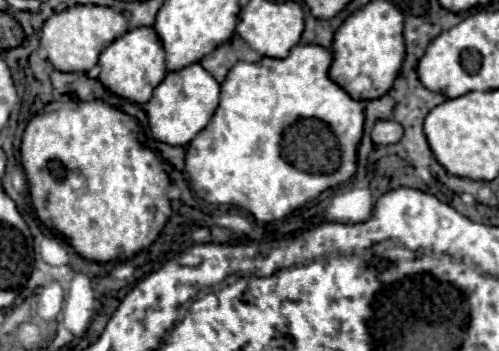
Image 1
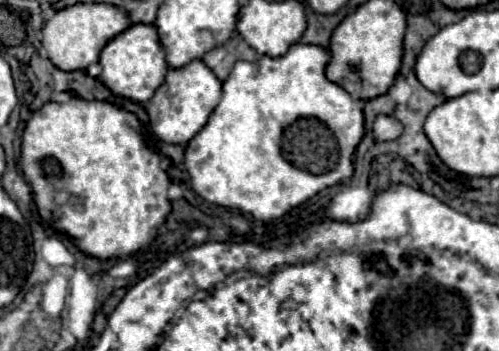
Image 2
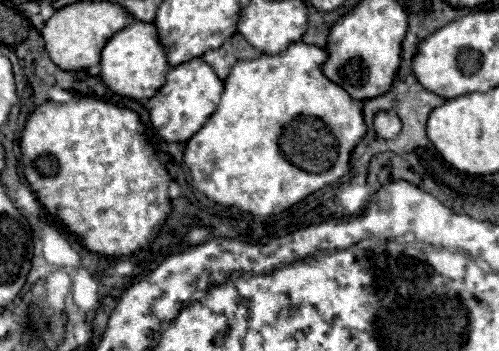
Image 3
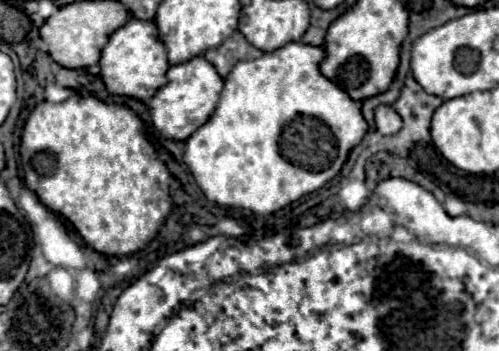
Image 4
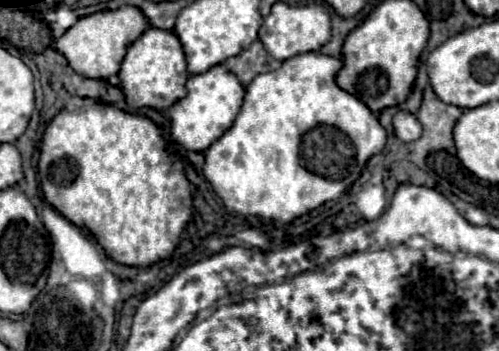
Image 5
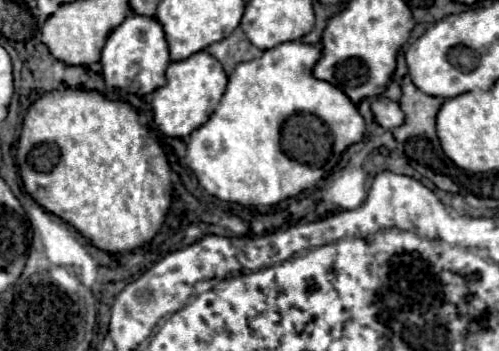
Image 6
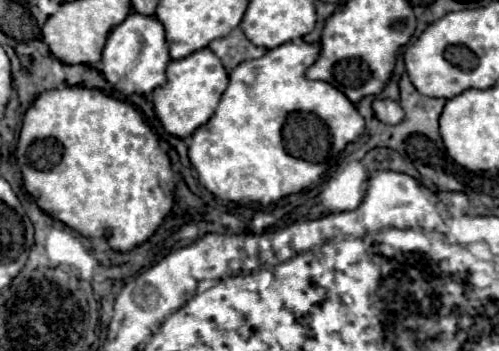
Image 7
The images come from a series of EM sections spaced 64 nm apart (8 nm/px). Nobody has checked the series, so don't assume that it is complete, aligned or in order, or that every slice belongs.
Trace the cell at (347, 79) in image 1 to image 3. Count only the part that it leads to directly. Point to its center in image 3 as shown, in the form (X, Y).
(364, 52)

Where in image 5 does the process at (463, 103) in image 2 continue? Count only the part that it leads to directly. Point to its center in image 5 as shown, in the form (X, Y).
(498, 141)

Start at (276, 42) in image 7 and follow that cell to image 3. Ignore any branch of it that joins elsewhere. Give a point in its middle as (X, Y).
(270, 24)

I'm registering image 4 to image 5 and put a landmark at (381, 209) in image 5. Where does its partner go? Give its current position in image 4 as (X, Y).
(361, 199)

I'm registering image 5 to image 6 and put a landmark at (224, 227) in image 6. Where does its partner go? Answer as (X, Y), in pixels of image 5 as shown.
(244, 238)

